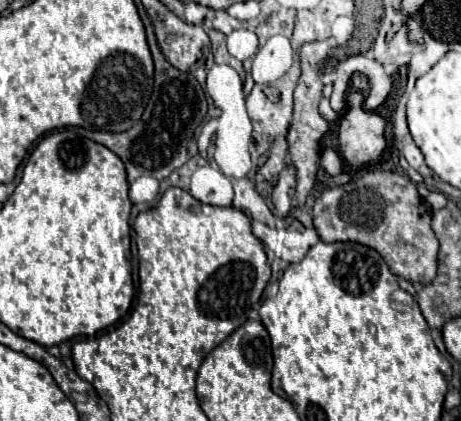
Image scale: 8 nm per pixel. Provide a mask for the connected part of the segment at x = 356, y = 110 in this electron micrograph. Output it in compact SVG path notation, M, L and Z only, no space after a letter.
M350 91L348 111L340 121L340 153L352 171L377 162L386 149L384 127L386 121L372 111L360 107L364 96L360 91Z

